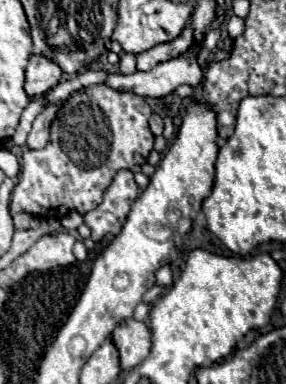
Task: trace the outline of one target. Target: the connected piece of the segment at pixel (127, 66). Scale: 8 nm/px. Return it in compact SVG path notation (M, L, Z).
M130 52L120 54L120 72L124 72L124 74L136 72L136 56L134 54L130 54Z

